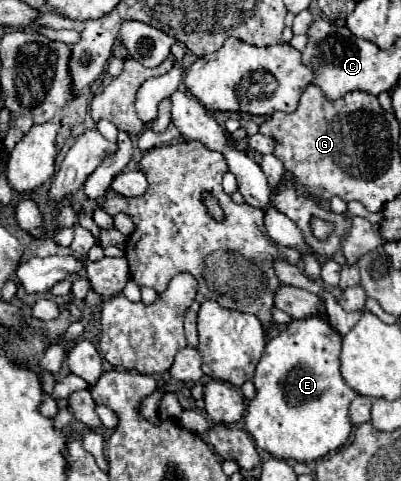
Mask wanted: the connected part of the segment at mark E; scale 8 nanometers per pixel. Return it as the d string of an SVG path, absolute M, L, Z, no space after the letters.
M326 315L294 319L288 325L284 325L274 339L266 343L252 379L256 385L256 397L248 401L248 411L244 419L248 433L254 437L260 449L268 451L278 459L296 459L302 463L310 463L328 455L330 451L340 449L348 441L352 433L350 403L356 397L356 393L344 383L338 371L340 345L342 345L342 337L330 325Z

